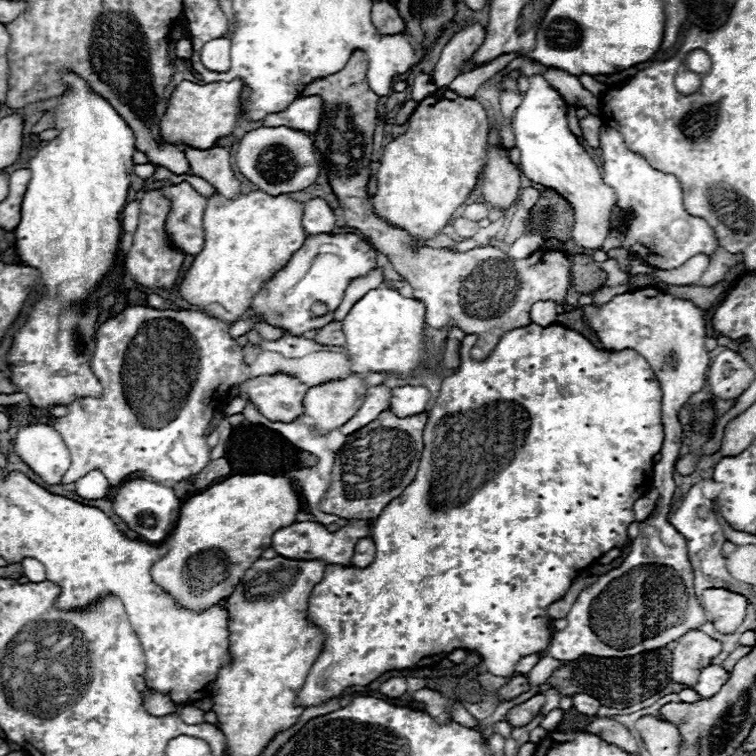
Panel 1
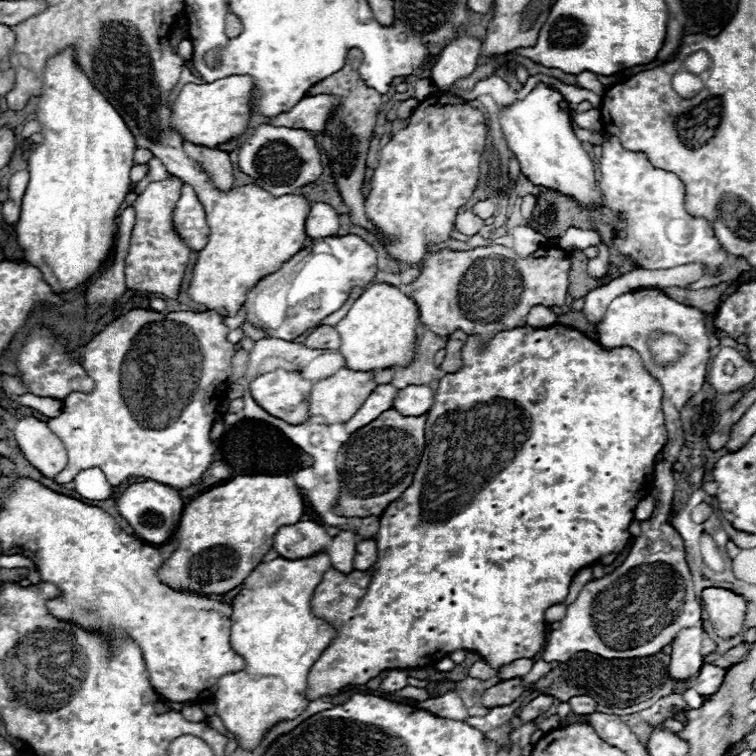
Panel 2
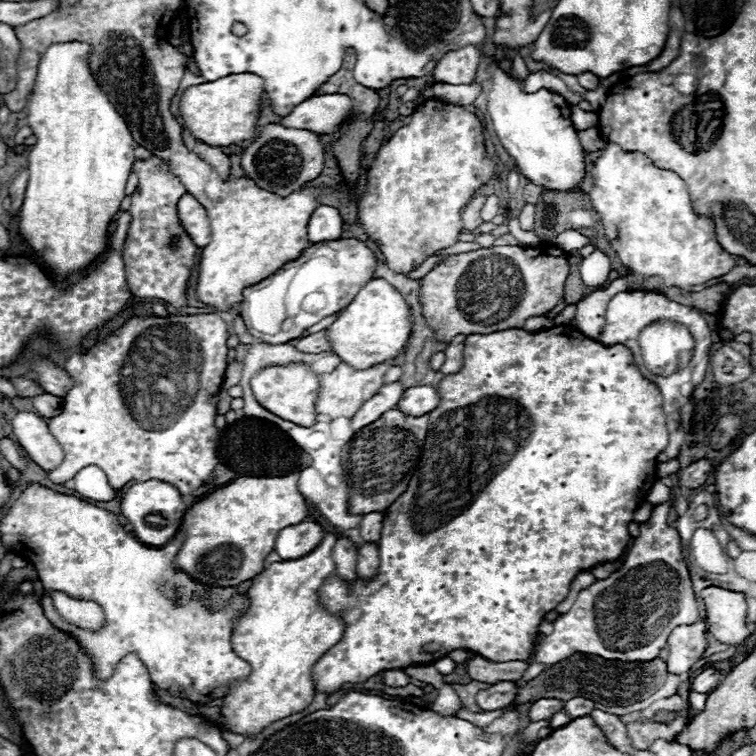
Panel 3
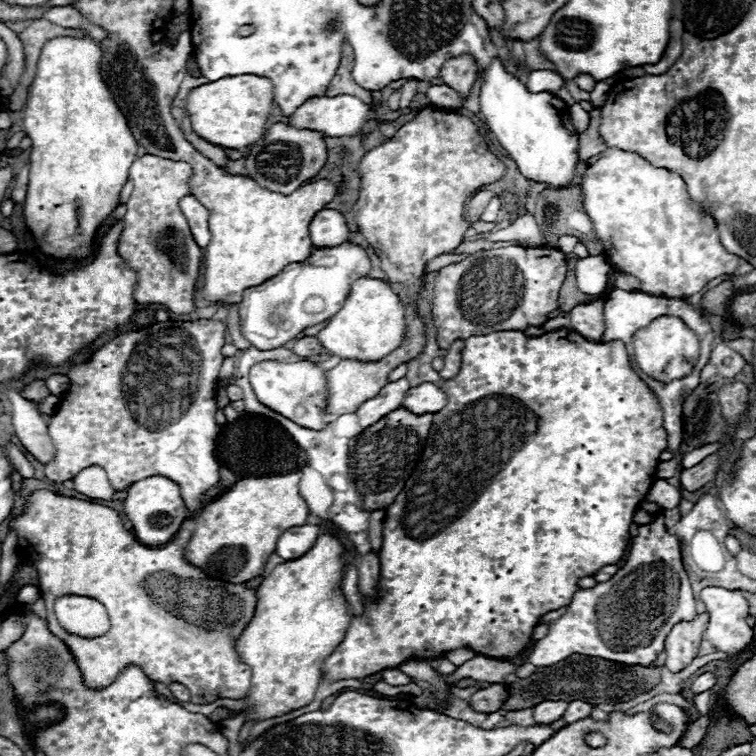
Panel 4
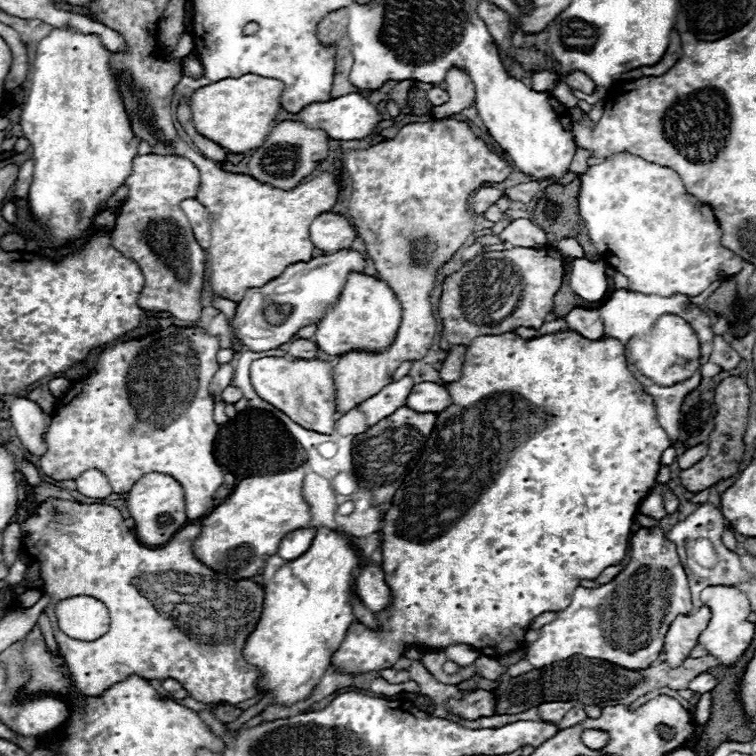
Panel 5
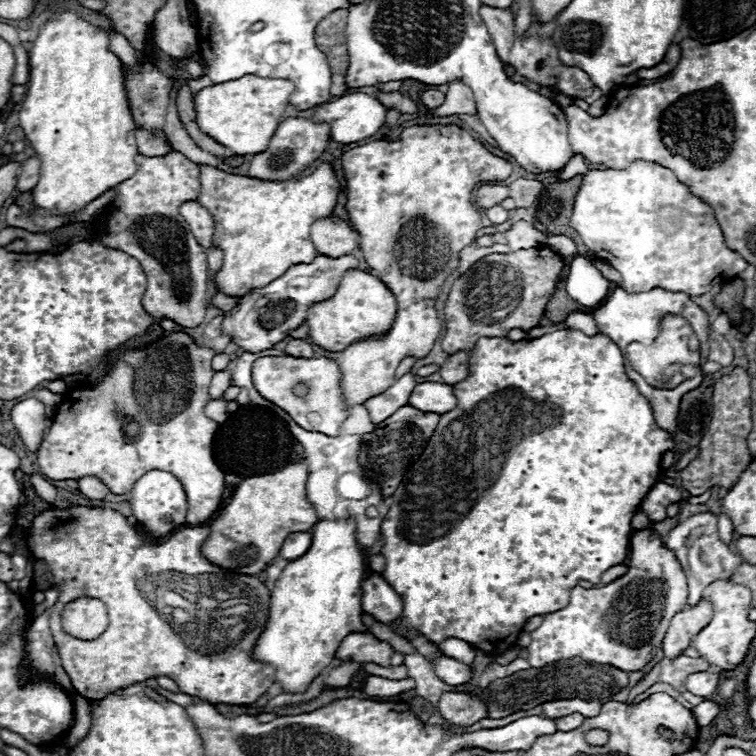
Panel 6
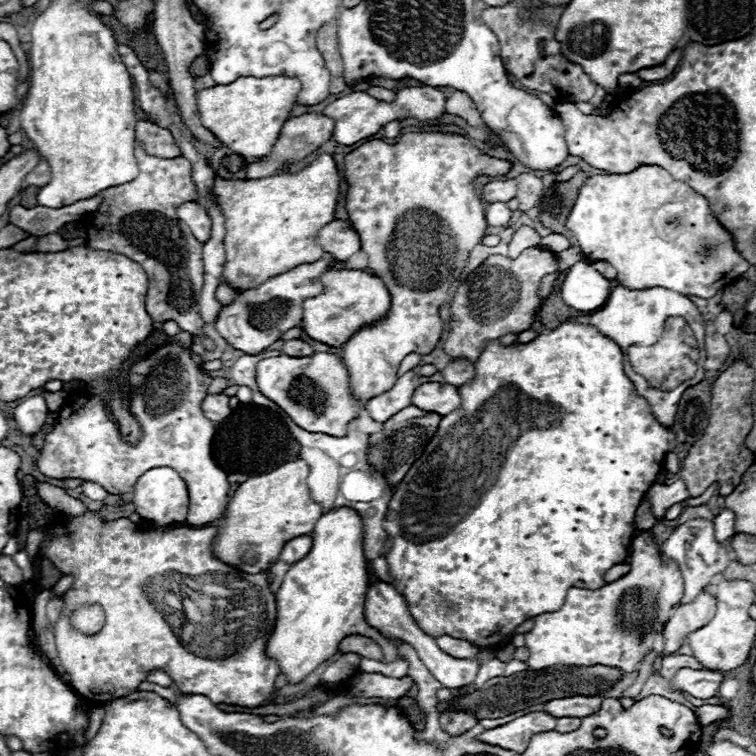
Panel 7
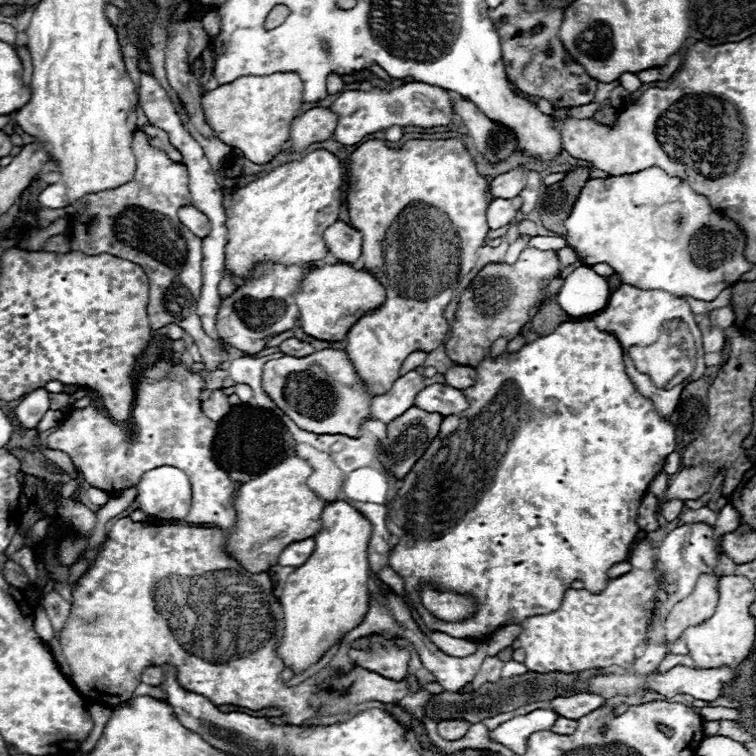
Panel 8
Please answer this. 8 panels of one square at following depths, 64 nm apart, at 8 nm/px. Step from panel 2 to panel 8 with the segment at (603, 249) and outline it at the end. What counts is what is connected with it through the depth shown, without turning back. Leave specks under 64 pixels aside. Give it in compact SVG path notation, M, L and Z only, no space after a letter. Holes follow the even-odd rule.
M588 266L572 270L558 292L558 304L574 318L602 310L610 298L610 284Z

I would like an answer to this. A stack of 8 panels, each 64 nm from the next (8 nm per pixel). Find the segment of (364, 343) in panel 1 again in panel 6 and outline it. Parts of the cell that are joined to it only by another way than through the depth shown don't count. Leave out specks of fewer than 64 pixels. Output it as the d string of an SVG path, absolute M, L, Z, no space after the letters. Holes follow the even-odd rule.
M350 270L342 276L338 292L330 300L310 308L306 322L310 326L310 338L314 344L328 352L340 352L358 340L386 334L396 320L396 312L396 298L382 280L362 270Z

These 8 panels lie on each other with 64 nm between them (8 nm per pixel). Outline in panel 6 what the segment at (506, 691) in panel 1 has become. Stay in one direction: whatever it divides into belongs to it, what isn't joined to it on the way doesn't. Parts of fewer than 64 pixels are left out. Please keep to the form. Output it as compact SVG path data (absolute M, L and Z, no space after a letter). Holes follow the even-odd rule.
M446 692L440 696L440 714L452 726L470 726L488 716L486 702L476 694Z

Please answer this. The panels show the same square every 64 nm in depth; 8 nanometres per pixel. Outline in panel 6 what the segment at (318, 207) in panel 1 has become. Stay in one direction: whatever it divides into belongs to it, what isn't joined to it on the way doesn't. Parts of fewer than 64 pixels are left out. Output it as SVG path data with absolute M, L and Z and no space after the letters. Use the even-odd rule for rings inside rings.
M338 216L316 220L310 228L310 240L324 256L344 256L358 248L358 232Z

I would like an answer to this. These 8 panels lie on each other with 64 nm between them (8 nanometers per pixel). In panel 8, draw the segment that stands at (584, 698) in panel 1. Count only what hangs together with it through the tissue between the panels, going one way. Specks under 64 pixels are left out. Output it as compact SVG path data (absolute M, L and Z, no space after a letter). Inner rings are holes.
M560 716L560 718L556 720L552 732L558 732L558 734L570 734L570 732L576 730L576 726L578 726L576 720L568 720L568 718L562 718L562 716Z

